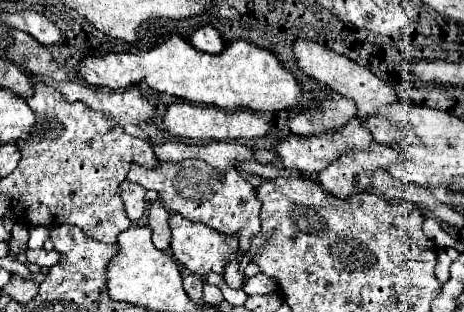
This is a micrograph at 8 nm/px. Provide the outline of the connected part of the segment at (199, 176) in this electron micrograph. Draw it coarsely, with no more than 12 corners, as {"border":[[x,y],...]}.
{"border":[[204,161],[132,165],[168,211],[238,237],[222,277],[244,285],[238,257],[260,233],[260,201],[236,169]]}

